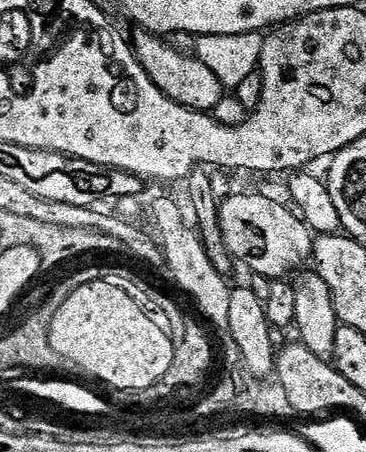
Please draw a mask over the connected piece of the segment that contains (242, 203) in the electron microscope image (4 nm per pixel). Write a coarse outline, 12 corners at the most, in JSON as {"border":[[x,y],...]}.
{"border":[[269,196],[222,199],[234,261],[272,281],[312,257],[314,233]]}

